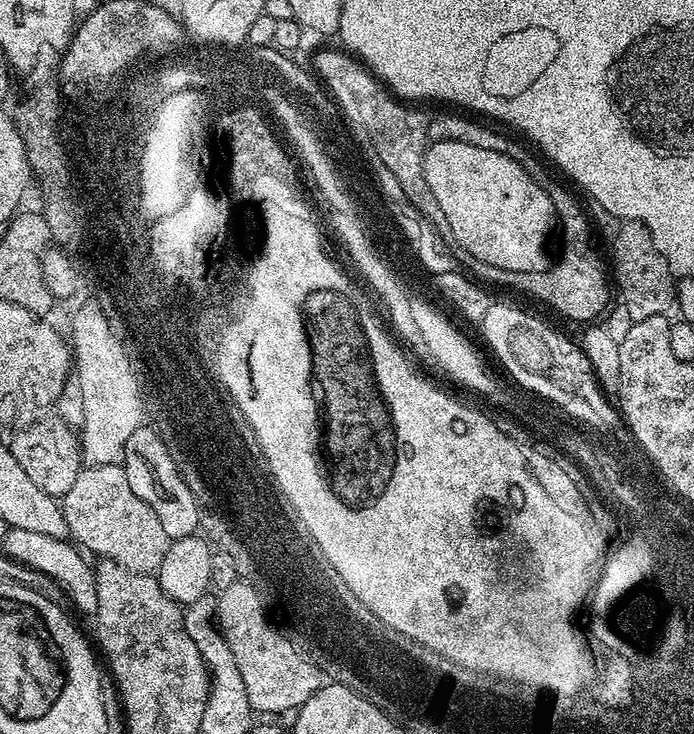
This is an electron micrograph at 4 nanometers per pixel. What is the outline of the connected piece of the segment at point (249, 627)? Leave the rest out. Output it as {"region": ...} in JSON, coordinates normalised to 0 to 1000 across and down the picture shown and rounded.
{"region":[[[337,793],[316,802],[311,812],[311,850],[326,869],[331,888],[337,891],[337,902],[354,933],[354,951],[360,951],[360,962],[369,973],[429,967],[448,950],[447,935],[450,939],[463,935],[451,903],[427,892],[419,879],[408,872],[409,861],[398,857],[390,847],[380,816],[367,798]]]}

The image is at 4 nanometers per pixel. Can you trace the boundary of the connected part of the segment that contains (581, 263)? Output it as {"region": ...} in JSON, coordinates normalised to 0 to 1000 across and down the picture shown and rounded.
{"region":[[[807,248],[797,249],[794,259],[794,270],[797,279],[804,281],[804,289],[814,294],[813,311],[818,316],[824,316],[818,322],[818,328],[813,332],[813,345],[807,349],[807,356],[801,361],[785,364],[781,371],[731,371],[723,368],[718,362],[706,362],[700,357],[695,357],[689,351],[683,351],[677,347],[670,347],[667,350],[669,360],[676,372],[687,383],[696,384],[699,388],[707,390],[706,387],[716,387],[720,392],[739,392],[744,398],[762,398],[772,409],[780,409],[784,414],[791,414],[801,425],[808,425],[818,436],[847,436],[841,439],[853,439],[859,429],[865,424],[869,426],[872,421],[878,418],[876,414],[876,392],[879,398],[879,376],[873,369],[873,360],[865,356],[865,343],[852,332],[853,319],[856,322],[854,312],[850,309],[849,296],[836,285],[836,278],[817,262],[816,257],[807,252]]]}

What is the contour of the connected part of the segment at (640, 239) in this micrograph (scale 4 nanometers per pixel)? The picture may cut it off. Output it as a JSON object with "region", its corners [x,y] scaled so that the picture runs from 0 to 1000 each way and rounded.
{"region":[[[921,300],[895,304],[889,322],[879,328],[879,338],[882,338],[879,376],[885,383],[886,396],[888,392],[893,396],[892,413],[899,414],[902,422],[908,422],[911,437],[967,426],[977,387],[971,380],[968,364],[942,335],[942,324],[934,309]]]}

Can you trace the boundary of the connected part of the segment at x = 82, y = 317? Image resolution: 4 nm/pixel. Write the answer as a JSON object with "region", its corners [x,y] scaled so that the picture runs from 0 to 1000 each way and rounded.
{"region":[[[135,413],[115,414],[112,428],[101,436],[101,446],[101,469],[107,475],[107,510],[120,512],[121,535],[112,540],[112,550],[127,559],[127,578],[112,589],[120,631],[127,635],[173,632],[179,625],[182,608],[192,604],[196,574],[202,567],[195,519],[184,507],[184,497],[180,496],[179,485],[174,484],[154,441],[150,441],[143,425],[138,425]]]}

